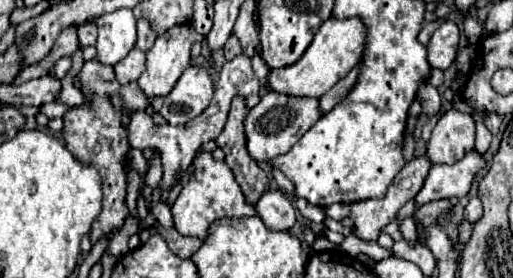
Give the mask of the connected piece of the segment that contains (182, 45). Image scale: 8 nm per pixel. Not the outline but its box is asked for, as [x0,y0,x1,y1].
[138,26,203,96]

